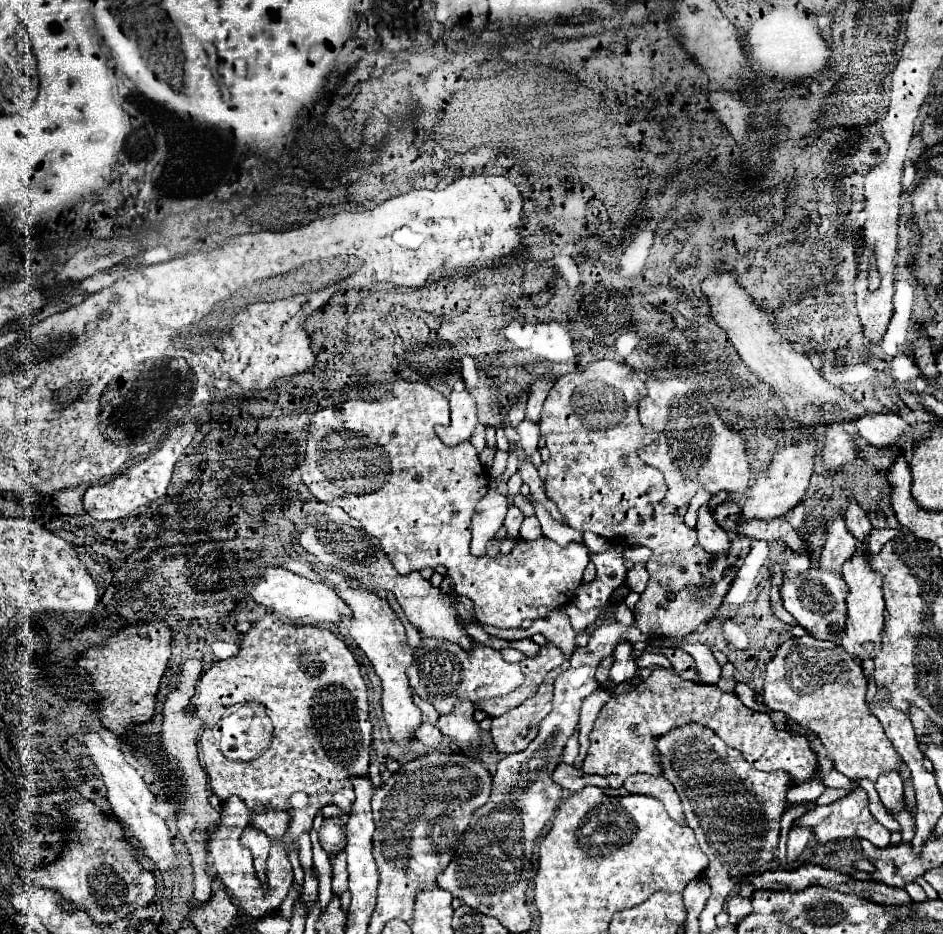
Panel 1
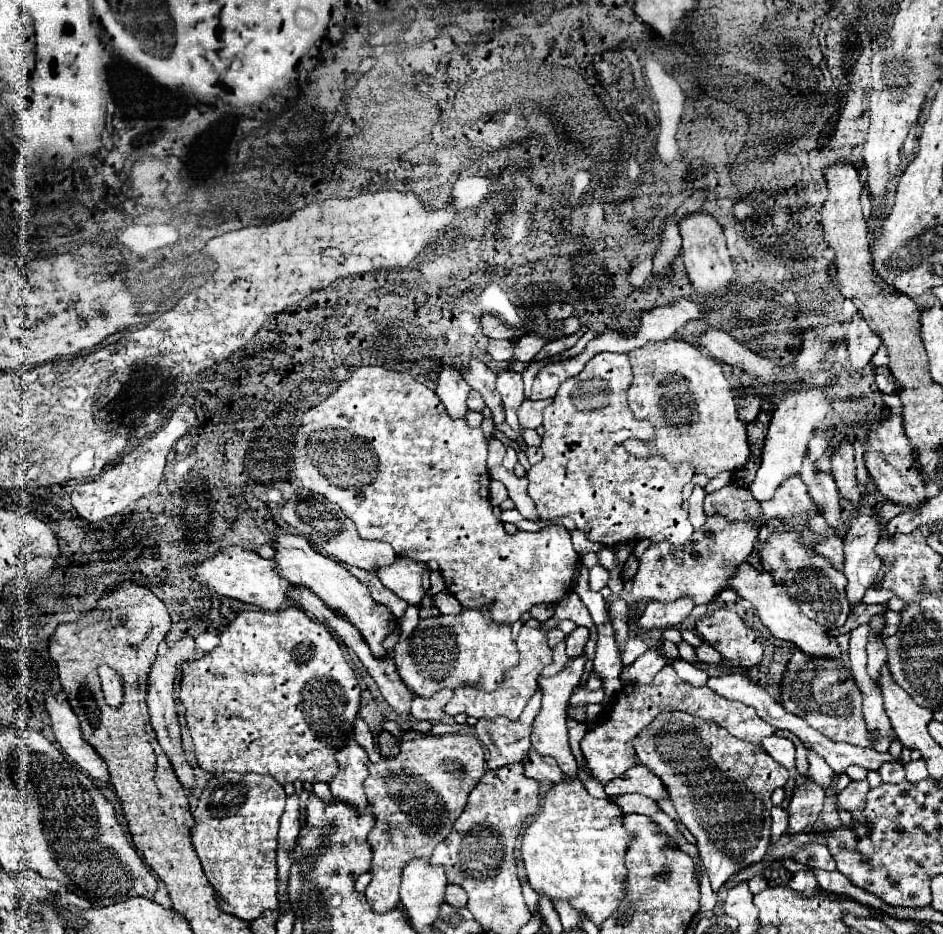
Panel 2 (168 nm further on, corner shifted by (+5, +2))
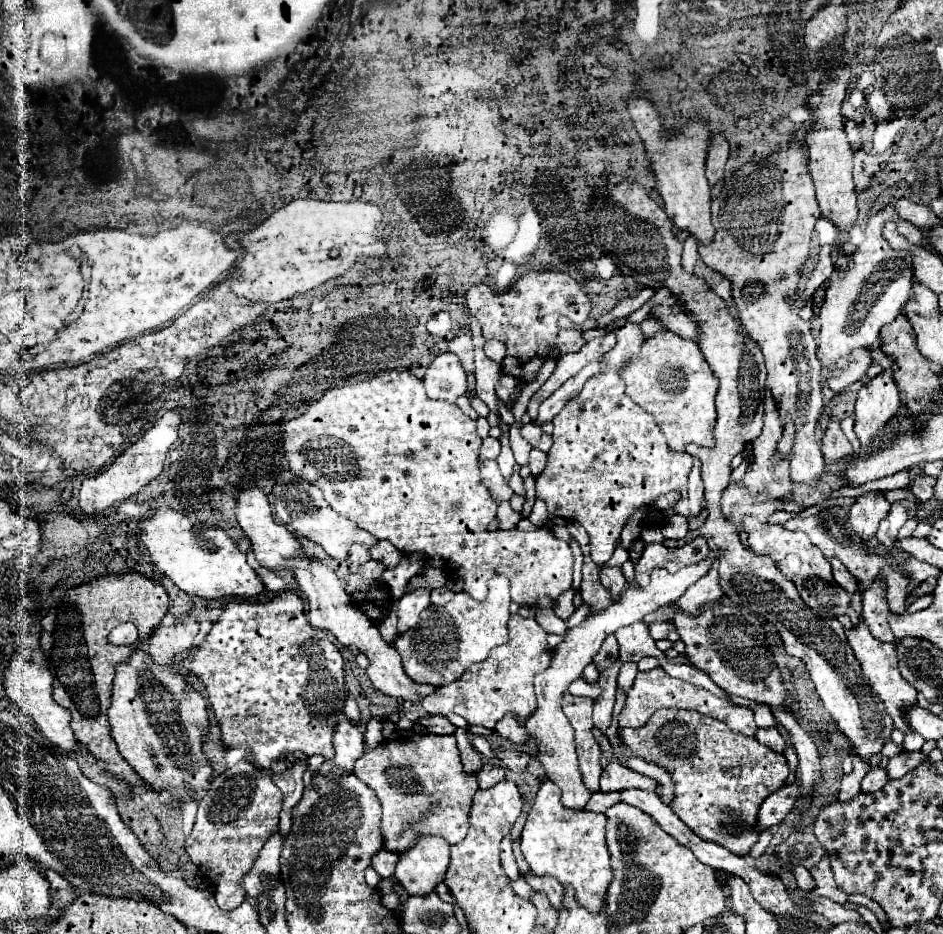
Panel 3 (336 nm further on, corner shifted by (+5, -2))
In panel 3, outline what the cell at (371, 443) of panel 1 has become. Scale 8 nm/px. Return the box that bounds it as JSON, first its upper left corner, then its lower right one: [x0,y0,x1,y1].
[282,372,572,608]

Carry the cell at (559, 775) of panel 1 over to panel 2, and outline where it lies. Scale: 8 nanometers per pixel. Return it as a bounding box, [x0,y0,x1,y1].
[524,750,566,784]

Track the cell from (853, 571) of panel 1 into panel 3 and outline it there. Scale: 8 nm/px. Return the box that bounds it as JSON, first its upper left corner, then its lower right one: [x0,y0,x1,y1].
[848,492,890,540]

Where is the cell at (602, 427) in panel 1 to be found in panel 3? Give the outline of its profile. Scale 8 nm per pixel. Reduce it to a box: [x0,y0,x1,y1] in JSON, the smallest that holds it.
[536,318,694,566]

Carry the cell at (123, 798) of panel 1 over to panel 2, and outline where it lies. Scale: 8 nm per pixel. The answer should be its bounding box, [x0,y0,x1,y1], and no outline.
[46,694,112,790]

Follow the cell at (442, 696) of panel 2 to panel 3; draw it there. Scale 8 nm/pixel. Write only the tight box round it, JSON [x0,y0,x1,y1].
[296,554,436,704]

